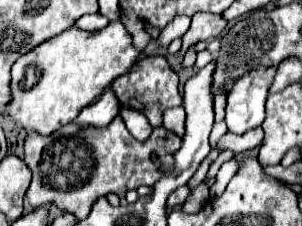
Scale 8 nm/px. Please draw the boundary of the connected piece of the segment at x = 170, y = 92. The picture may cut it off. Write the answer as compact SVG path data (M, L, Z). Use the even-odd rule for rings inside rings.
M164 56L142 58L130 74L120 76L114 82L114 86L110 86L110 88L120 102L120 108L140 110L142 114L146 114L146 118L150 120L150 124L154 128L162 126L162 116L164 116L166 108L182 106L182 94L178 90L178 74L172 70L172 66L168 64L168 60Z

